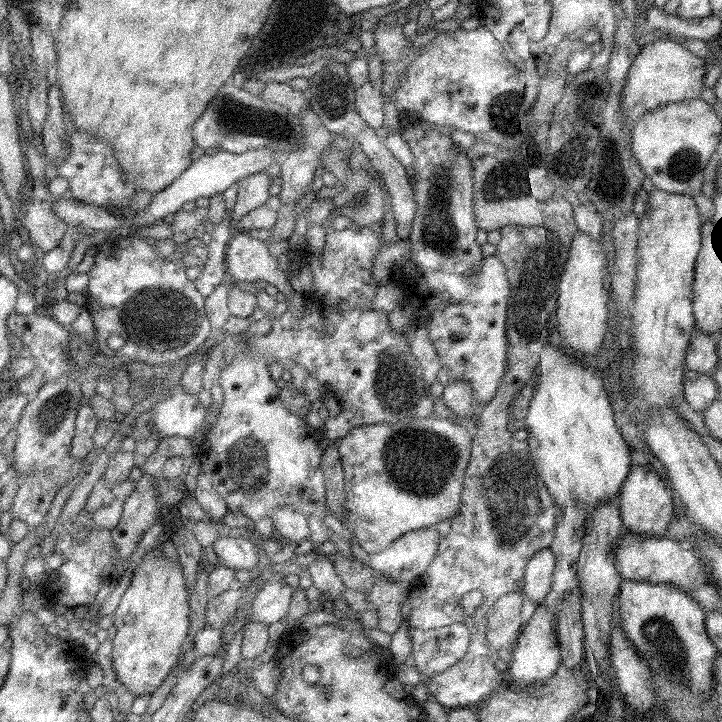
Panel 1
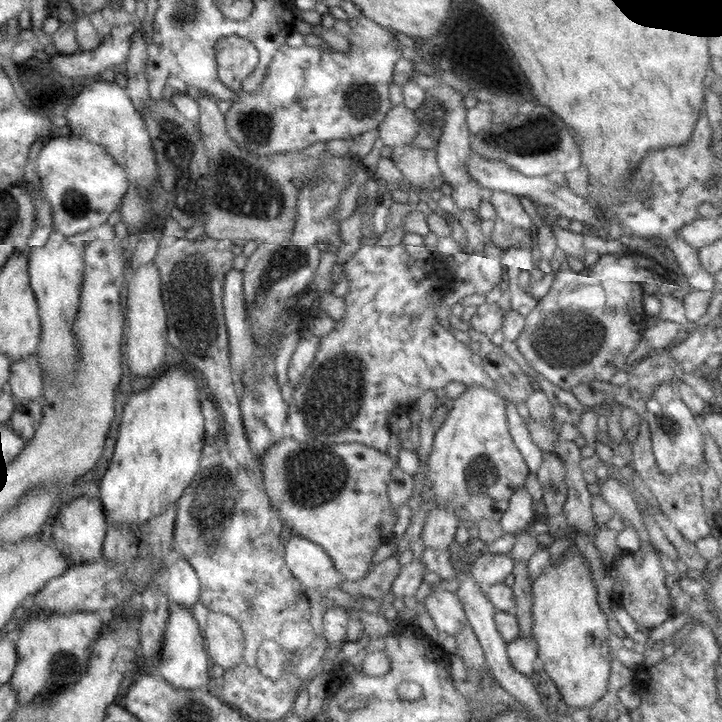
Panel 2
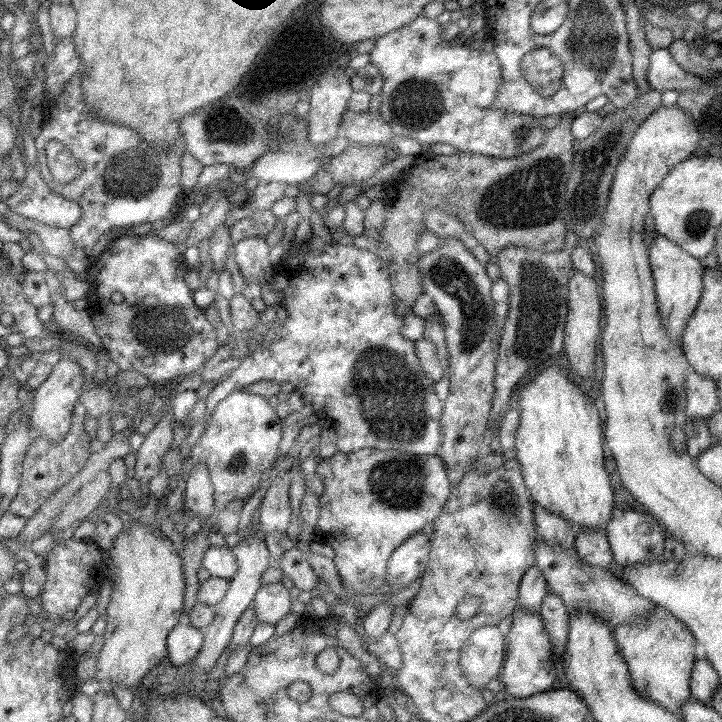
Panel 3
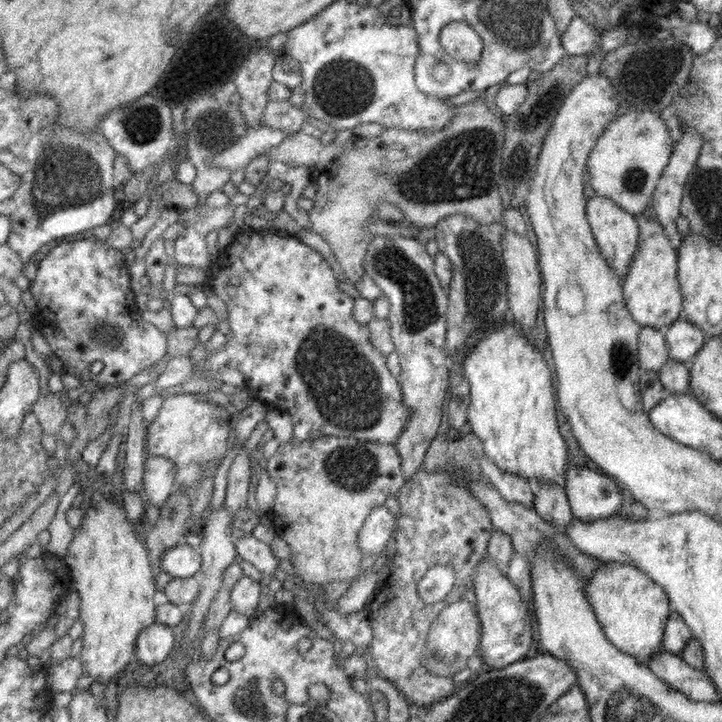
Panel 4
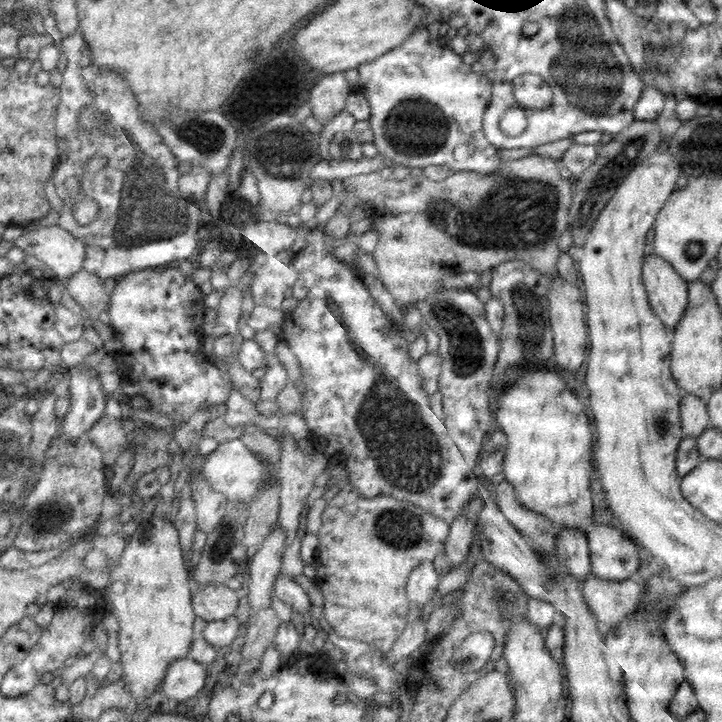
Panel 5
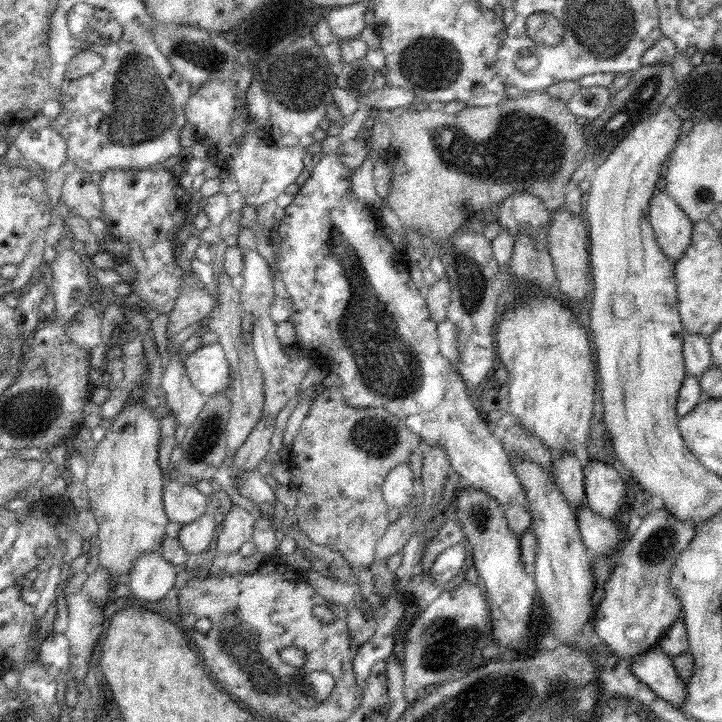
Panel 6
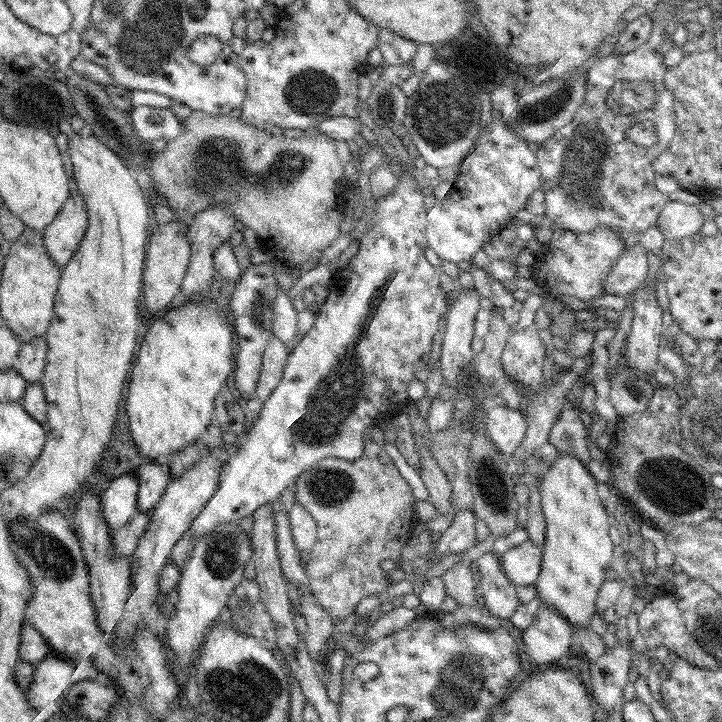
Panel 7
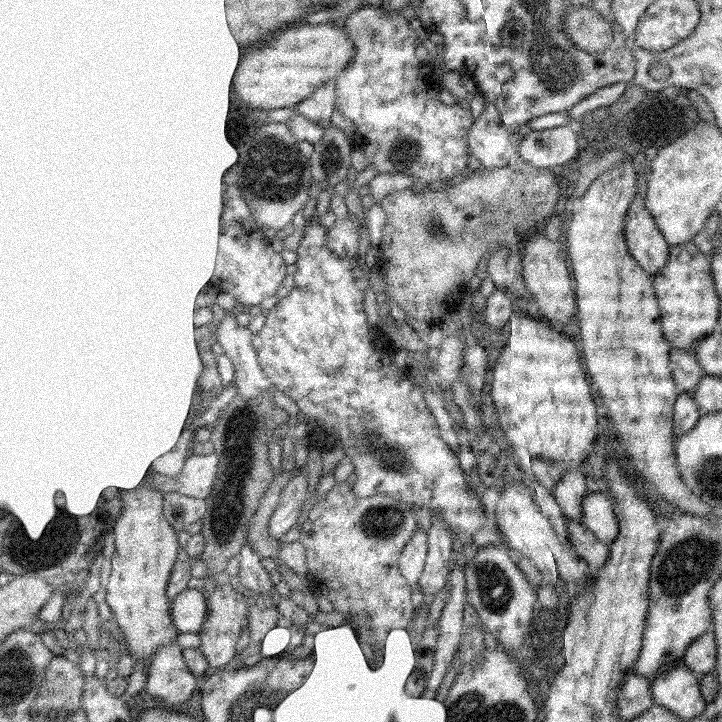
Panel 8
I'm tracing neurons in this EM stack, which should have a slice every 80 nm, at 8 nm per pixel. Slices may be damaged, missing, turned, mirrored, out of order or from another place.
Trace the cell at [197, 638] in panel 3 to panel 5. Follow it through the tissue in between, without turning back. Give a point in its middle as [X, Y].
[184, 677]

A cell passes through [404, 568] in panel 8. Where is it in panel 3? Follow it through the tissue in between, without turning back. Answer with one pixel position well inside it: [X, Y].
[409, 560]

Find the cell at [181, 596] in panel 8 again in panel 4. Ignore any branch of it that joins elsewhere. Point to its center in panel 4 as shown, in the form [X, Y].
[183, 560]

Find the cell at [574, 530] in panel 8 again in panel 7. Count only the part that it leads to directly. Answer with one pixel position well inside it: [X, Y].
[124, 541]

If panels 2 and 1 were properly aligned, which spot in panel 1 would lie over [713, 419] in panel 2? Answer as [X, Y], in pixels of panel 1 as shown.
[14, 397]

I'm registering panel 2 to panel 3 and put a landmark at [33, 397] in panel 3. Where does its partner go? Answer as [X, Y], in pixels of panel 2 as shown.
[692, 415]

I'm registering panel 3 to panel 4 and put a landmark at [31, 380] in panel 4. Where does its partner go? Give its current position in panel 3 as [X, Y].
[81, 368]

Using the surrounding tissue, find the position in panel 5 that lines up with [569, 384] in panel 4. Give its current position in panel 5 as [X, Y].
[607, 447]

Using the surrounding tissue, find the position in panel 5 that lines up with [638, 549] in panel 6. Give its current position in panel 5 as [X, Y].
[641, 605]

